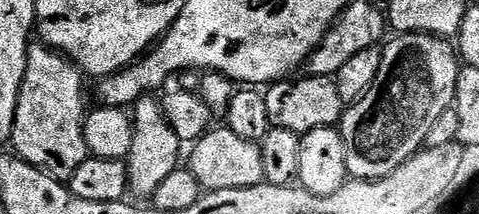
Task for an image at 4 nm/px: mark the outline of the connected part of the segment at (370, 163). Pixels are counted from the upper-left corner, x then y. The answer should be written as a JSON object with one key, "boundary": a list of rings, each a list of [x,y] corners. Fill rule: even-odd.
{"boundary":[[[397,34],[395,38],[389,47],[383,48],[382,65],[378,65],[374,85],[370,85],[367,93],[345,110],[338,124],[342,145],[346,145],[348,173],[354,179],[381,179],[394,173],[398,165],[427,144],[434,121],[438,121],[438,117],[456,102],[456,86],[462,70],[457,48],[453,44],[451,47],[447,38],[438,35]]]}

